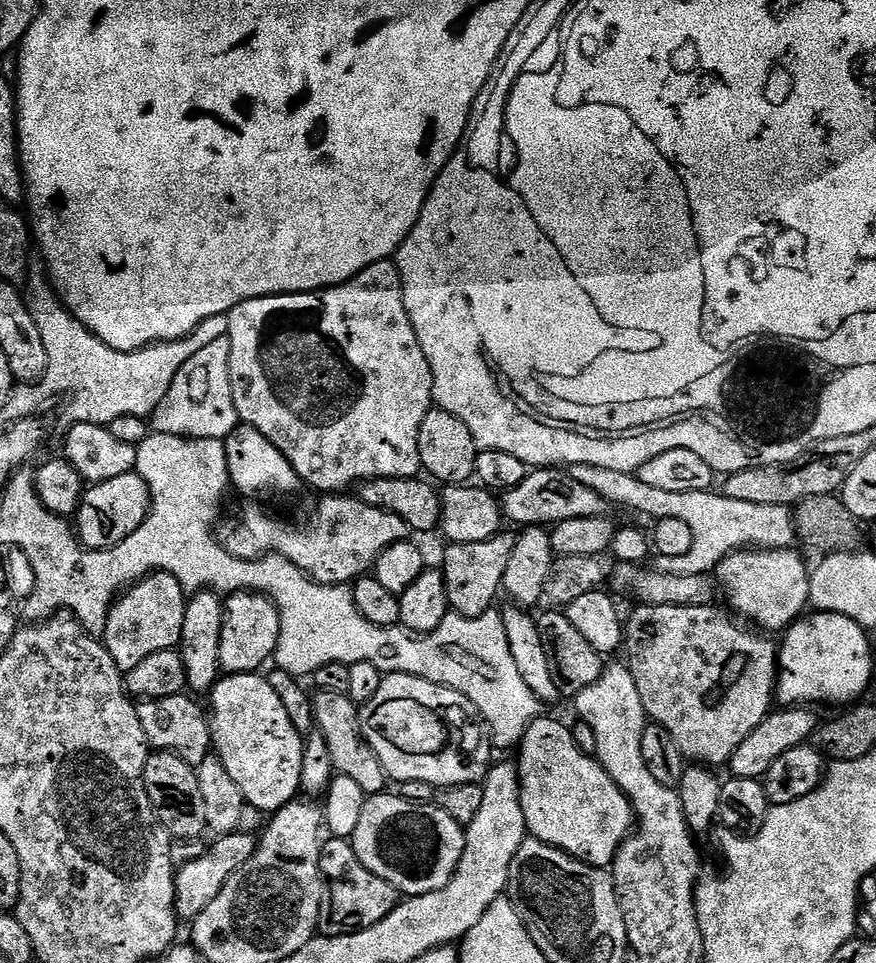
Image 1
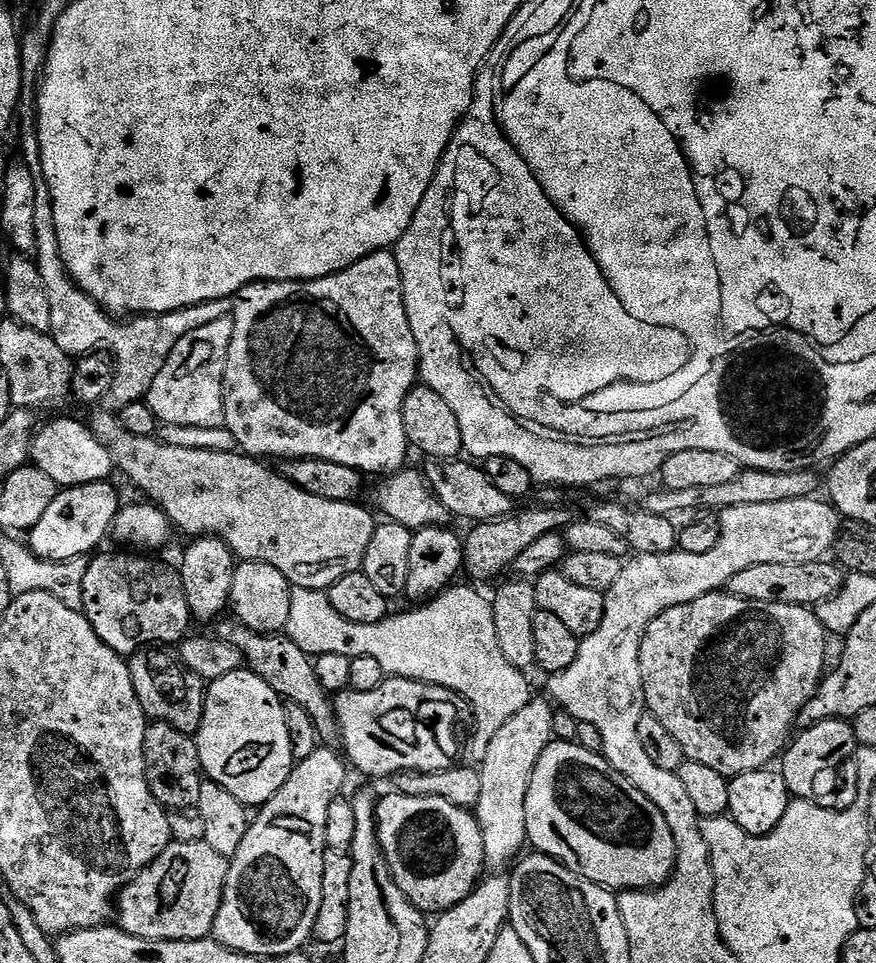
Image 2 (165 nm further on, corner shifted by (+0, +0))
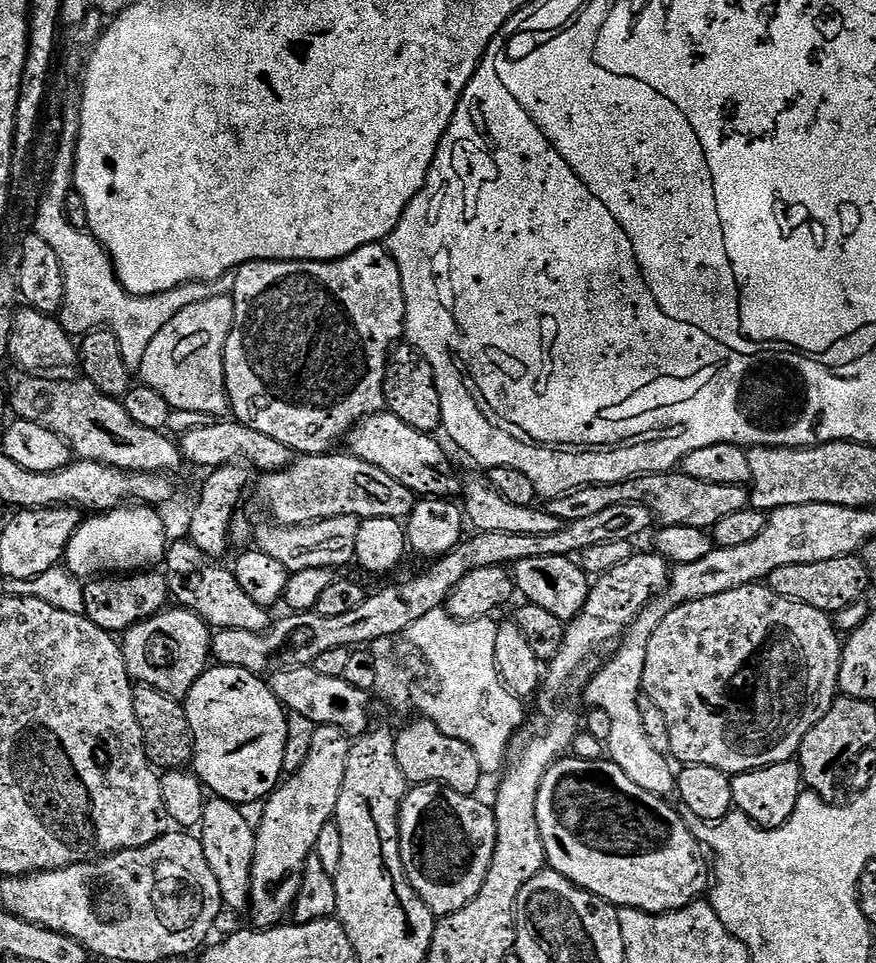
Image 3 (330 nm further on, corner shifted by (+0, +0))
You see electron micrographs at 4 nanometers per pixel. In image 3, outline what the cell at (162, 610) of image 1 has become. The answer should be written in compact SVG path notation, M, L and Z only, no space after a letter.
M156 570L97 577L84 587L85 615L100 629L106 629L113 634L123 633L138 621L147 620L163 611L169 600L167 575L162 572L158 574Z

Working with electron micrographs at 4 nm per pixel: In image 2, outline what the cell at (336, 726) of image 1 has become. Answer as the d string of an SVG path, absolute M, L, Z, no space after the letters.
M235 618L221 619L216 626L217 628L214 628L216 637L236 647L251 672L258 674L258 678L269 684L287 703L302 706L302 710L310 714L310 722L314 722L314 730L318 730L323 747L335 750L341 747L336 706L333 697L322 686L318 674L314 674L313 657L307 656L287 634L255 632Z

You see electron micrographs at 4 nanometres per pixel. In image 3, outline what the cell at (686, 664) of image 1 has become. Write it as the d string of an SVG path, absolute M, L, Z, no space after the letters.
M760 582L737 584L722 594L680 604L670 614L666 614L666 618L662 618L658 630L654 630L646 646L642 692L643 695L652 699L654 706L658 706L658 710L662 710L662 718L666 718L666 726L670 730L670 756L673 761L681 760L679 763L684 766L690 764L714 766L714 770L722 770L734 777L739 772L749 772L755 768L770 766L774 762L786 762L799 753L802 738L810 734L812 727L836 701L840 686L841 651L842 636L829 613L814 610L814 606L806 606L790 598L782 598L782 594L778 594L773 588Z

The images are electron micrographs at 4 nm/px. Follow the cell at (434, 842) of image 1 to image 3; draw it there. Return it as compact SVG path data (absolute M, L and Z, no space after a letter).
M441 784L409 787L400 804L400 853L404 873L422 902L439 918L462 910L482 890L496 845L496 814L476 796L463 796Z

